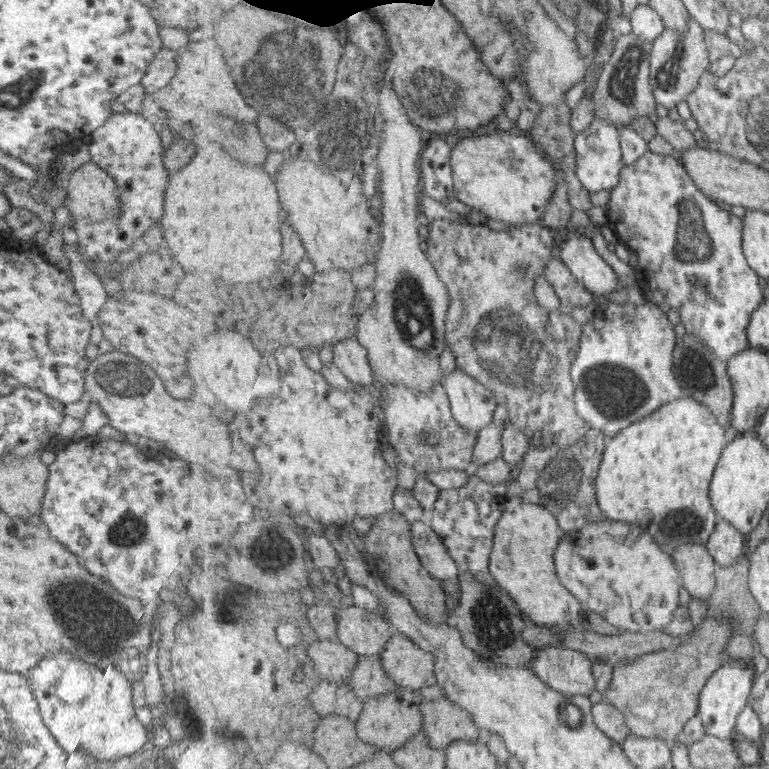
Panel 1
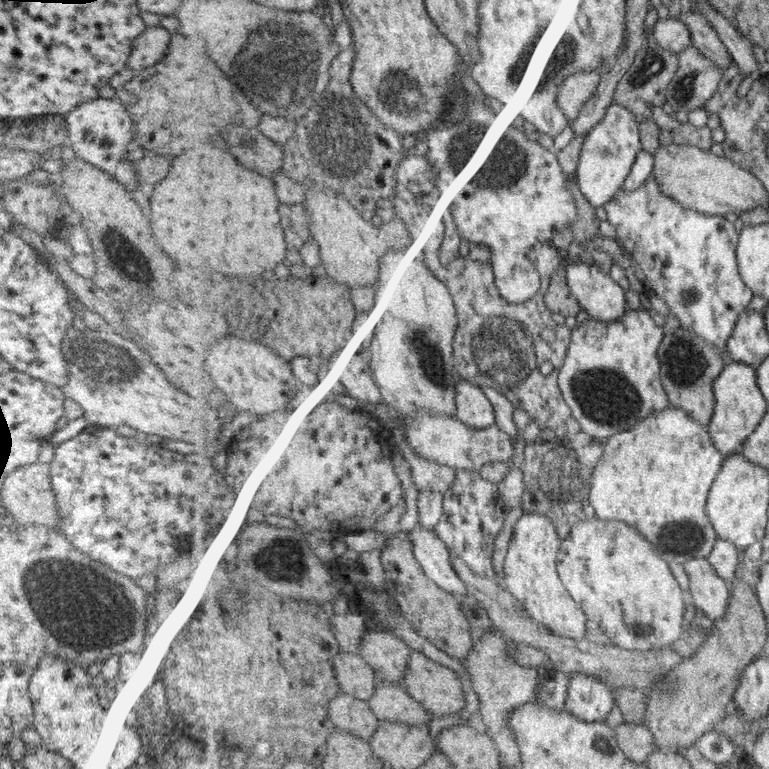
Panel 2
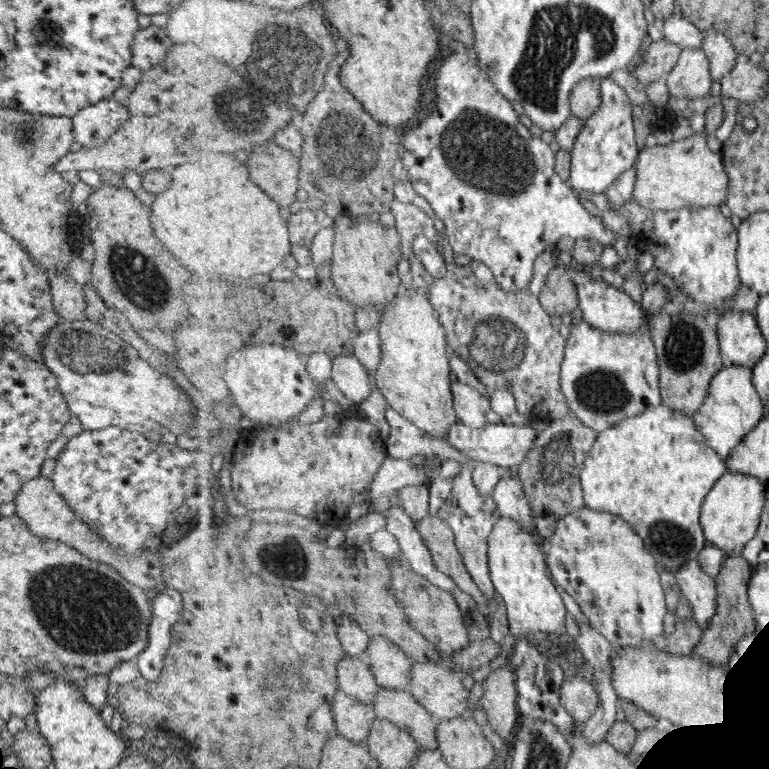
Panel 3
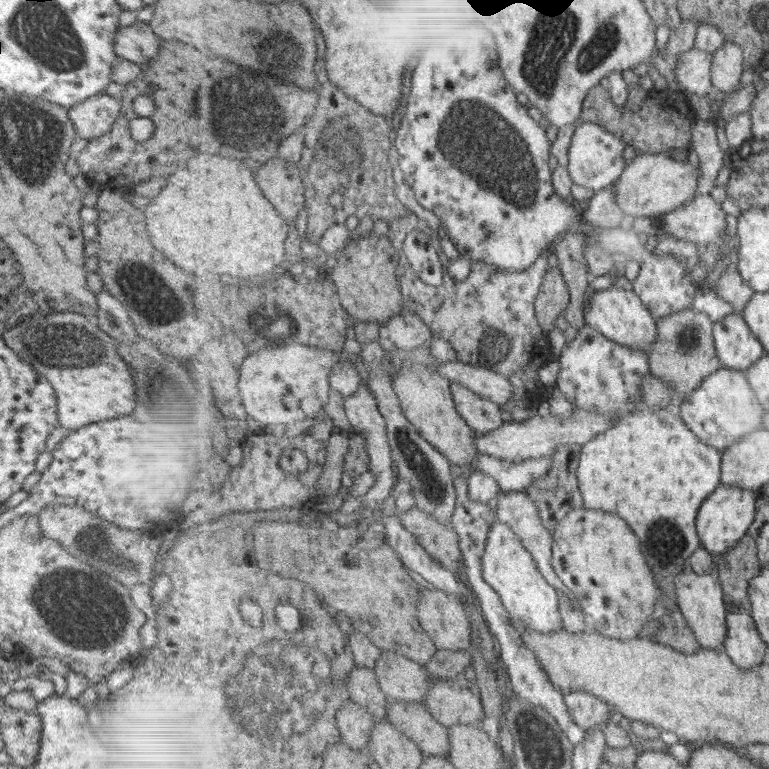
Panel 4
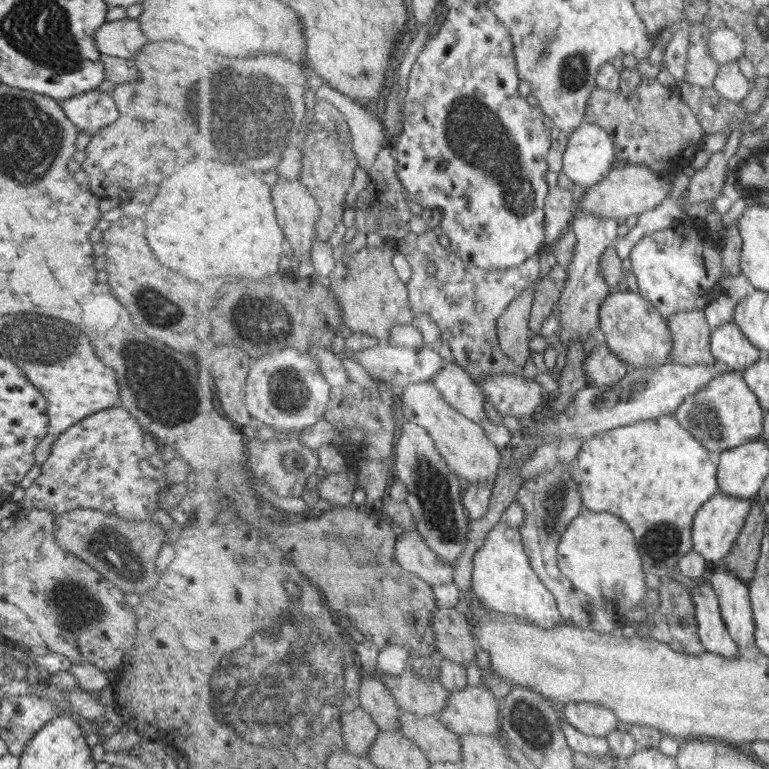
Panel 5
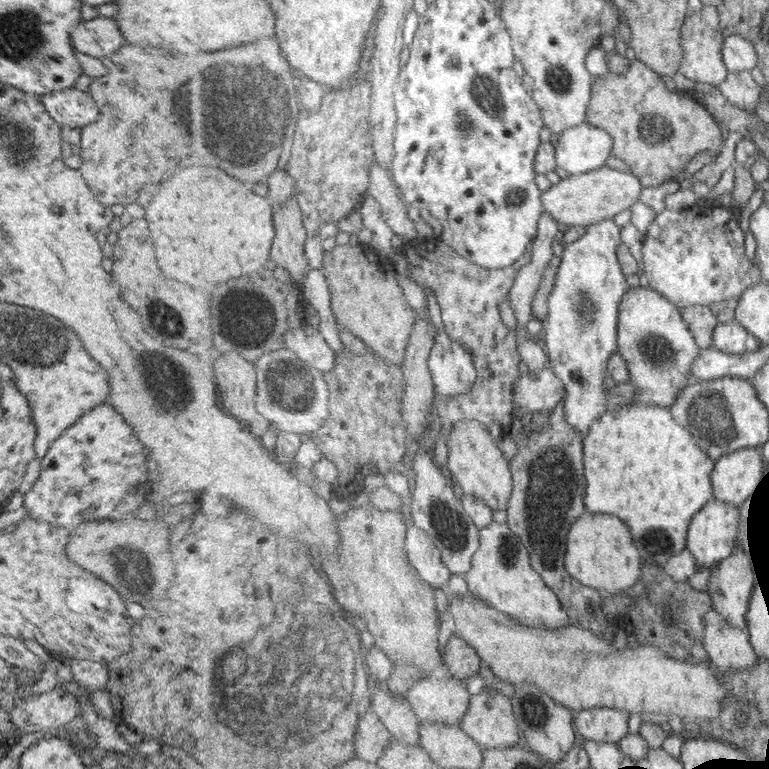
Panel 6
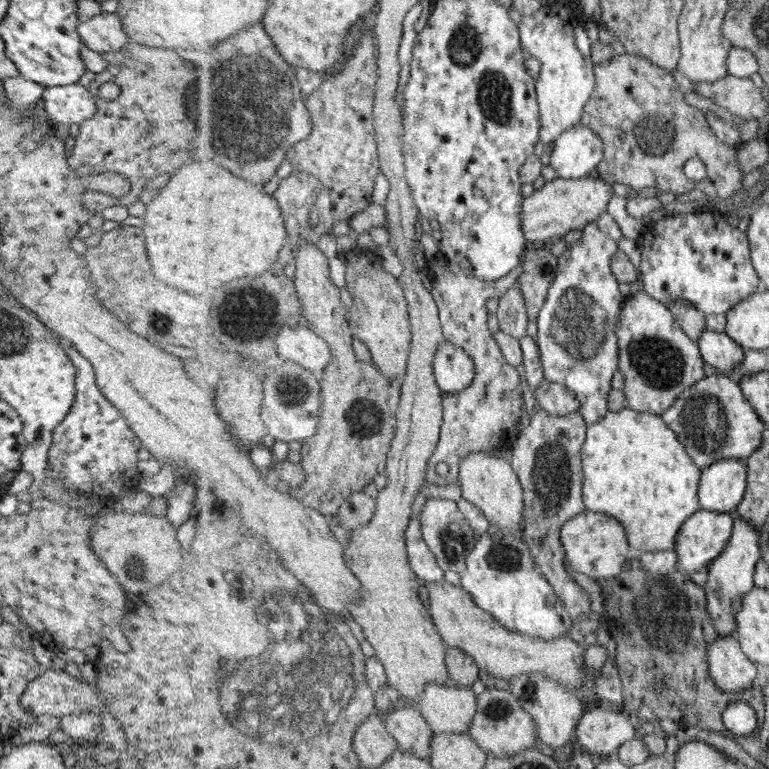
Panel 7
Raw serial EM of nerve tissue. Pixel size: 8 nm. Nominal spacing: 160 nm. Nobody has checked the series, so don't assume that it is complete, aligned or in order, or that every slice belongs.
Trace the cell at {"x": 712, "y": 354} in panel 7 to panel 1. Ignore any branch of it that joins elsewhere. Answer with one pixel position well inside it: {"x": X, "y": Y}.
{"x": 768, "y": 327}

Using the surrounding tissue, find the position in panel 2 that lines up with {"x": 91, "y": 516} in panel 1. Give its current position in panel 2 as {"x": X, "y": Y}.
{"x": 89, "y": 508}

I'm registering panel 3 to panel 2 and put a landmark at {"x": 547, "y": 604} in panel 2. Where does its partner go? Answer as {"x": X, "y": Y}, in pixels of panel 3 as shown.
{"x": 536, "y": 598}

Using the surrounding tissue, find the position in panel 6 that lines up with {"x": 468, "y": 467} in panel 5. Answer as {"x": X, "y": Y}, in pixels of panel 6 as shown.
{"x": 466, "y": 463}

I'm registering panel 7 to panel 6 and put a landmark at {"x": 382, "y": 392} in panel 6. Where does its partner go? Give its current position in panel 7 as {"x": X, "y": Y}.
{"x": 382, "y": 399}

